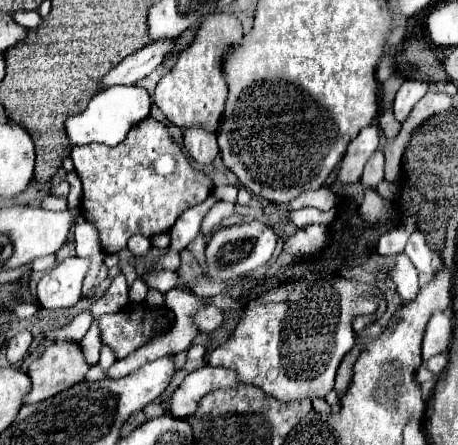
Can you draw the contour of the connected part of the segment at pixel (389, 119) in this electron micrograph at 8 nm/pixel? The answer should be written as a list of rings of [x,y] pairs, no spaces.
[[[388,108],[382,111],[380,128],[386,139],[394,139],[394,137],[398,135],[398,131],[400,131],[400,122],[395,119],[393,108]]]

